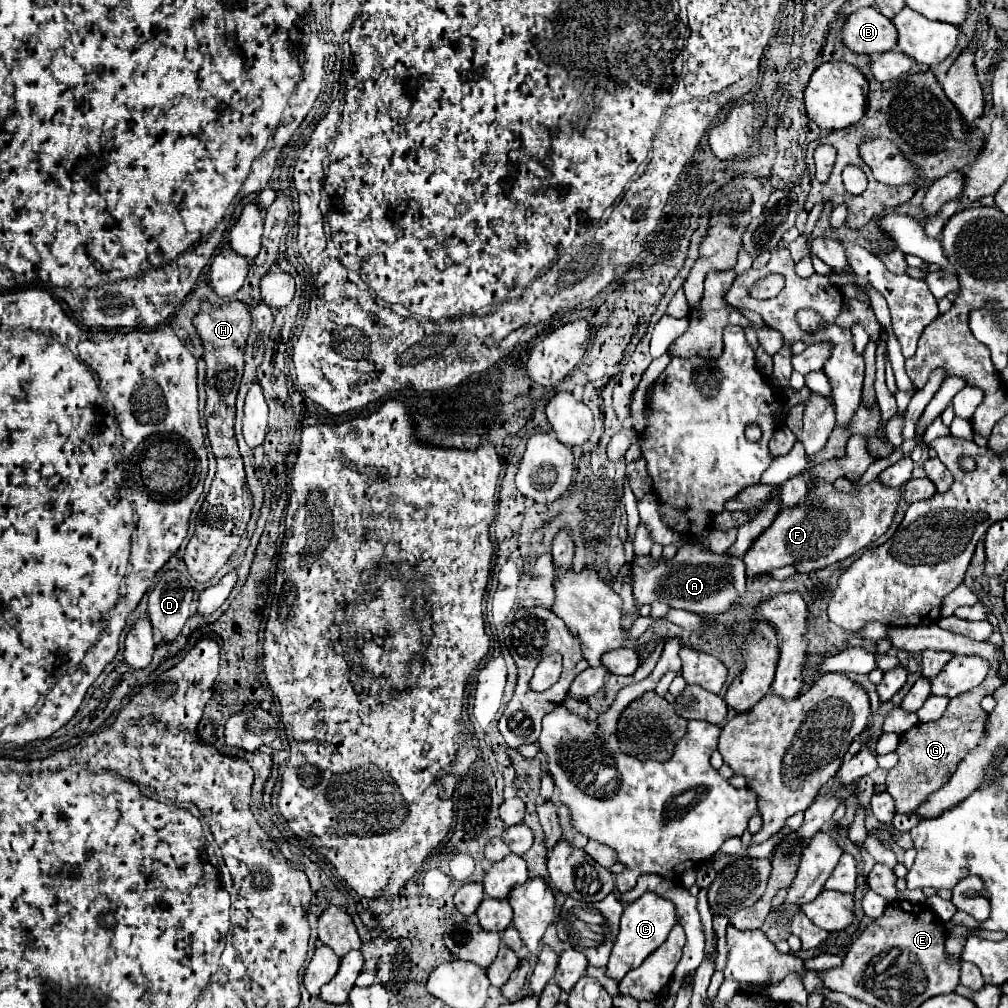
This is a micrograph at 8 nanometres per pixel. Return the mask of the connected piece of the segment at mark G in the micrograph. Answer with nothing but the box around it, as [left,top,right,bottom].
[887,668,1003,812]

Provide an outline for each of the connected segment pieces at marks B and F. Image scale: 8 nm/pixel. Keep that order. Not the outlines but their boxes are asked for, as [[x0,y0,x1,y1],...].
[[841,8,899,56],[743,478,901,576]]

